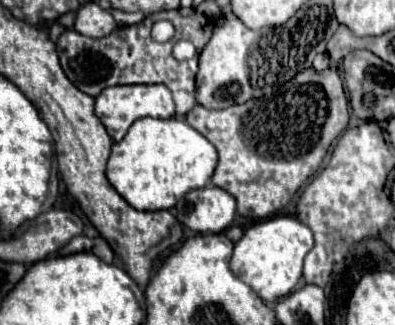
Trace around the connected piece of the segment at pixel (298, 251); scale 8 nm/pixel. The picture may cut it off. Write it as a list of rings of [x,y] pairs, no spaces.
[[[280,215],[260,223],[254,223],[244,237],[236,243],[230,267],[238,279],[248,283],[266,303],[274,303],[286,297],[302,277],[304,257],[314,247],[314,235],[308,225],[296,217]]]

